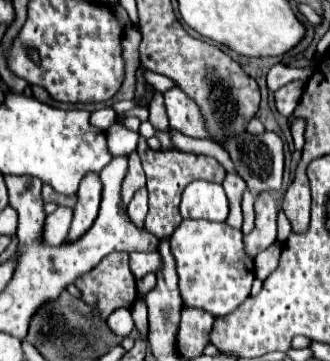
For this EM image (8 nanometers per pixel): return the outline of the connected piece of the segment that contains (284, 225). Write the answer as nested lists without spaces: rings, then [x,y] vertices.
[[[280,211],[280,215],[278,215],[278,241],[280,241],[280,243],[284,243],[284,241],[288,239],[290,231],[292,231],[290,221],[288,221],[288,219],[286,219],[286,215]]]

